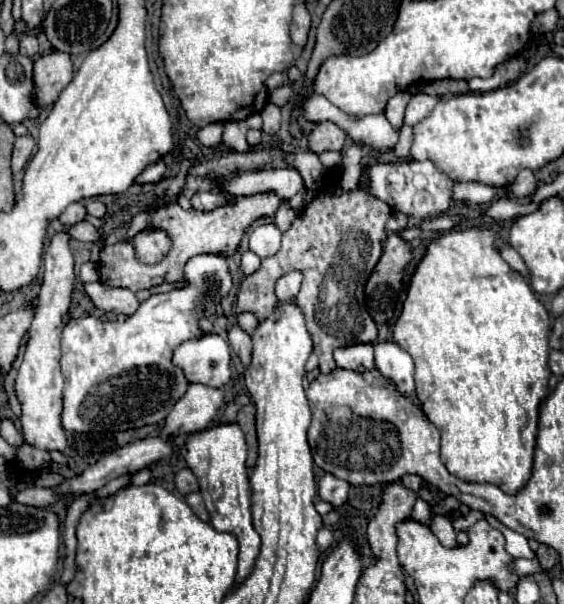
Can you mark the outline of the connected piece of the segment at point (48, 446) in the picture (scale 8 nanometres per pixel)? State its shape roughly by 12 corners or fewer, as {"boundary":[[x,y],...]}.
{"boundary":[[64,231],[44,253],[16,377],[24,441],[64,451],[60,335],[74,291]]}

